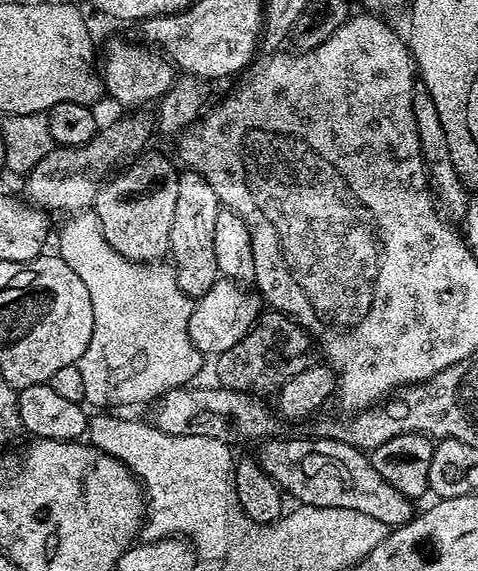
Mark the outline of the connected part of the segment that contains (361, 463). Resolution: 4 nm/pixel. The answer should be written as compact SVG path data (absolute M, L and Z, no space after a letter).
M285 438L262 440L258 444L259 451L255 453L255 457L260 468L287 495L289 493L297 499L298 504L359 511L380 520L389 529L399 528L411 521L415 514L414 502L381 478L364 450L345 444L344 441L327 438Z

